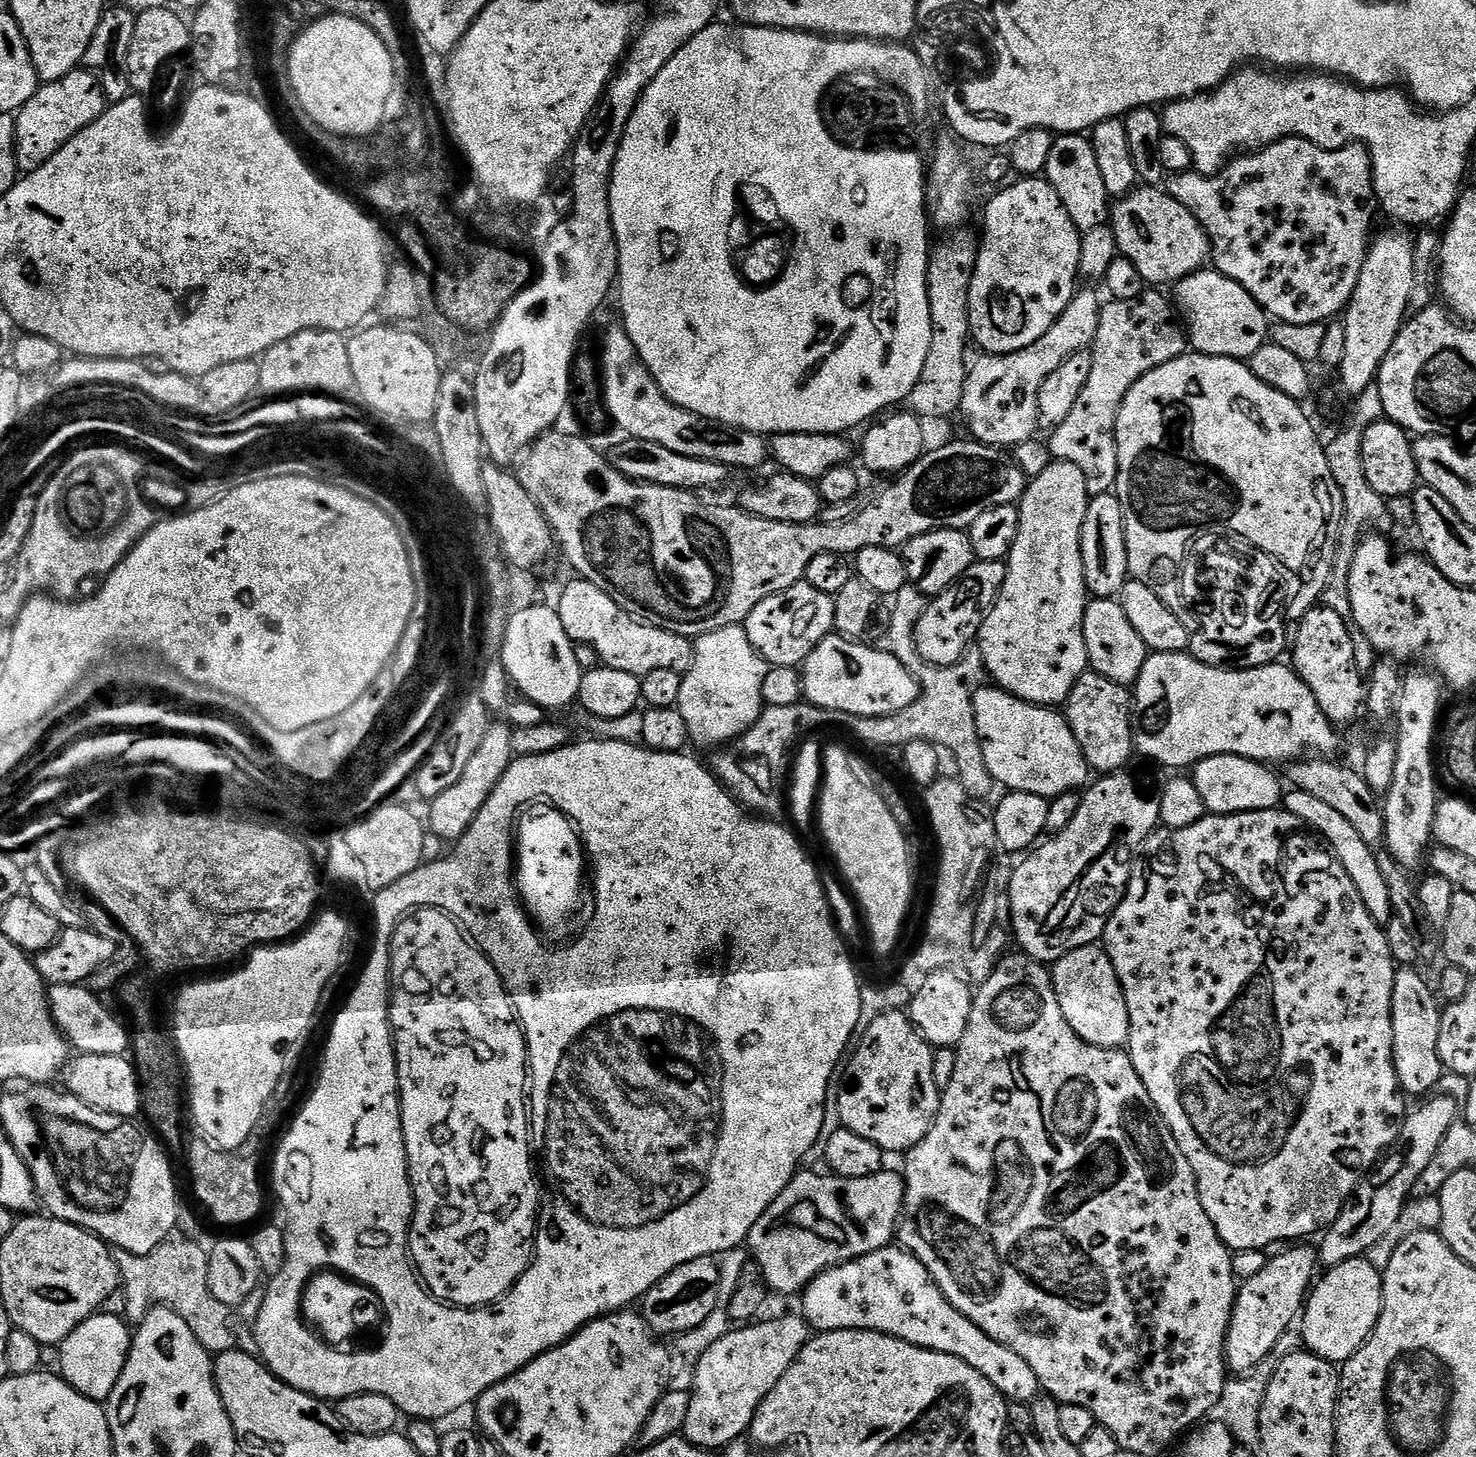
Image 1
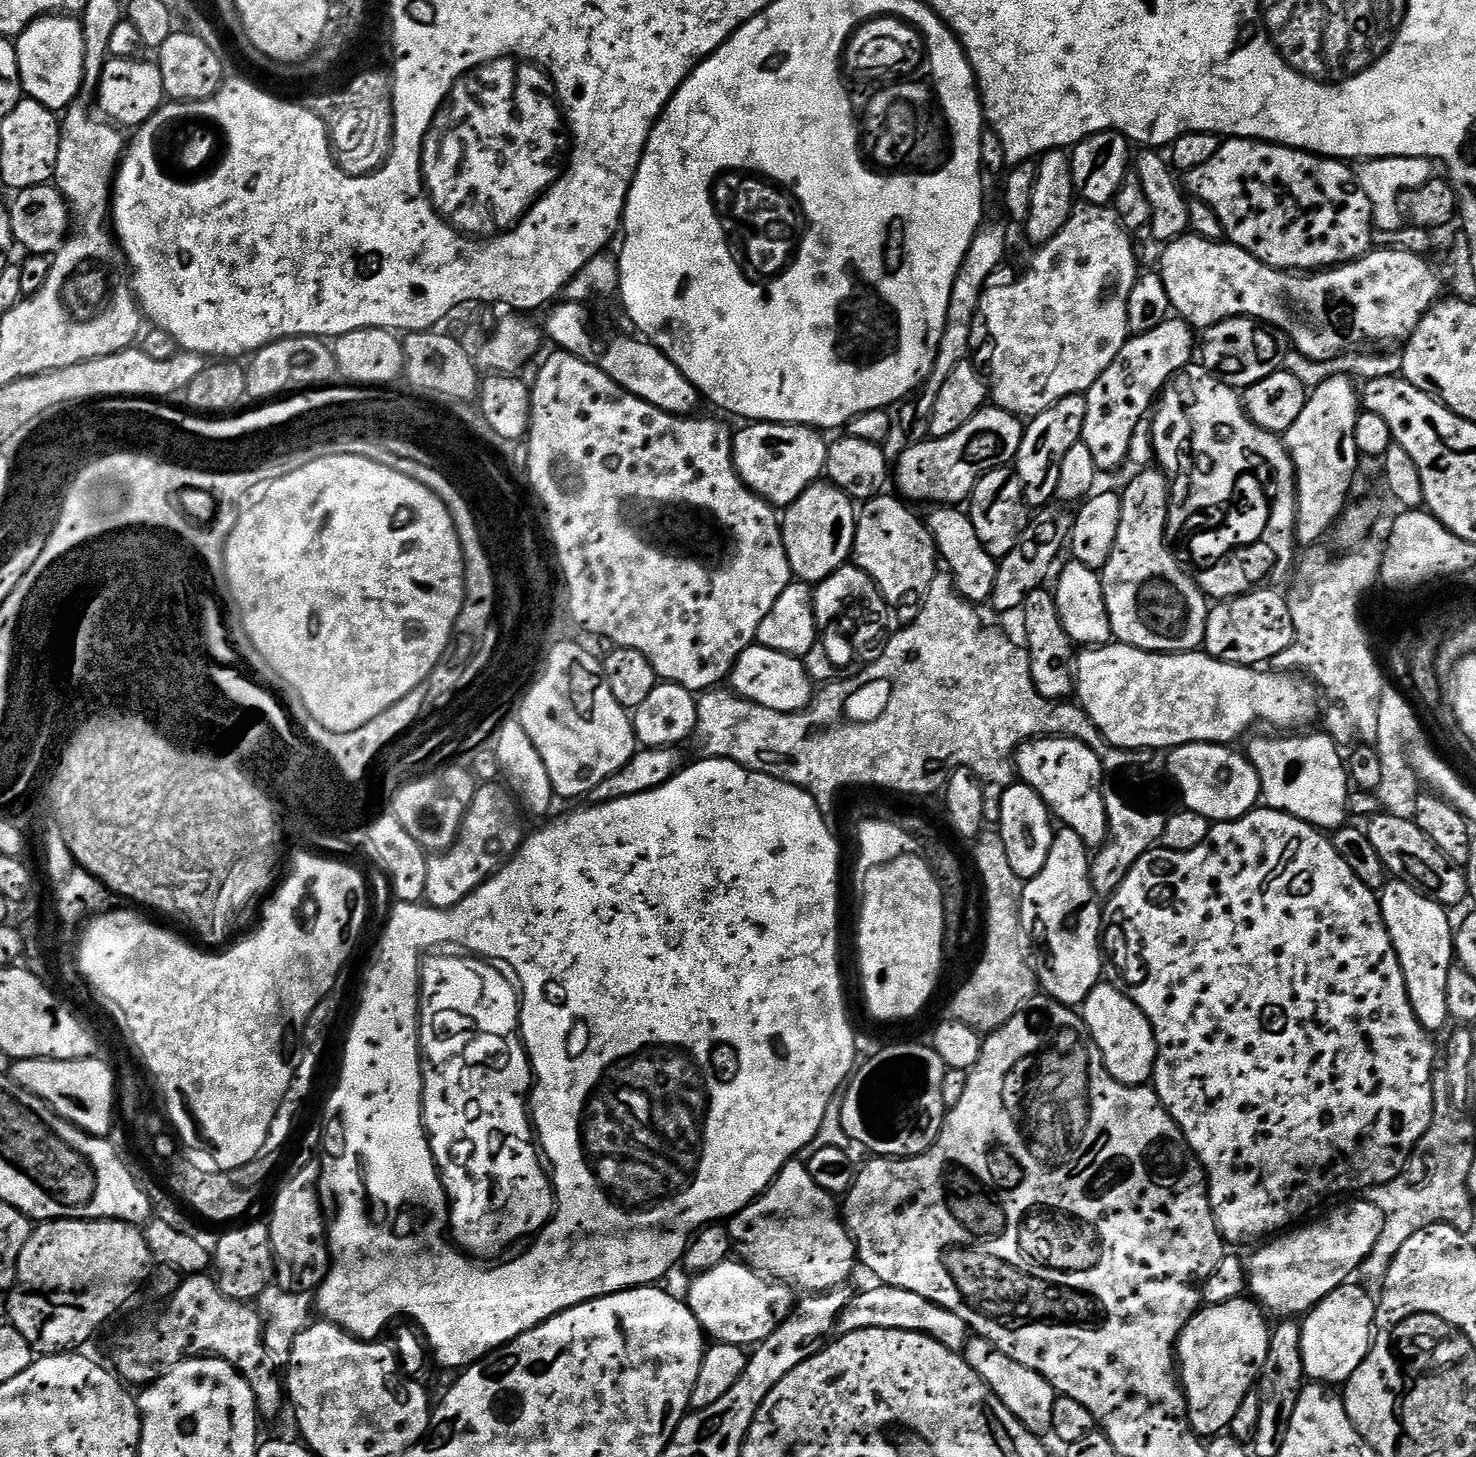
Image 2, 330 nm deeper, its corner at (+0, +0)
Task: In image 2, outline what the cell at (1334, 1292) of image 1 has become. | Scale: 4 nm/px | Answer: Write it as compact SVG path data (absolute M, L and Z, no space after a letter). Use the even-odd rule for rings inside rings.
M1349 1282L1322 1298L1322 1302L1318 1302L1303 1317L1300 1329L1302 1362L1305 1377L1309 1381L1325 1386L1343 1386L1348 1383L1354 1370L1362 1366L1372 1349L1377 1307L1377 1301L1370 1298L1367 1287Z

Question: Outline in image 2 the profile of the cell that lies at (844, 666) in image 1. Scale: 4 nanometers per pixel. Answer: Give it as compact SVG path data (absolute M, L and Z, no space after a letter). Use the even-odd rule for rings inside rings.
M758 643L742 650L736 659L736 664L732 667L730 688L744 700L766 706L766 710L779 712L803 712L814 699L814 685L804 668L803 659L770 650Z

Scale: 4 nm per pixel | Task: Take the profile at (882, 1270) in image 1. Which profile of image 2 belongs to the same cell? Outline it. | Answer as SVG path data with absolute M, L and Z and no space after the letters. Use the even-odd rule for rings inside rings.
M981 1336L969 1339L962 1355L966 1363L988 1383L1002 1406L1006 1406L1006 1410L1010 1410L1010 1414L1014 1414L1014 1418L1018 1418L1018 1422L1026 1426L1026 1430L1039 1437L1051 1433L1054 1402L1058 1393L1050 1386L1050 1382L1046 1382L1046 1378L1042 1378L1042 1374L1030 1370L1030 1366L1022 1366L1022 1362L1014 1362L1014 1358L1002 1354L998 1346Z

